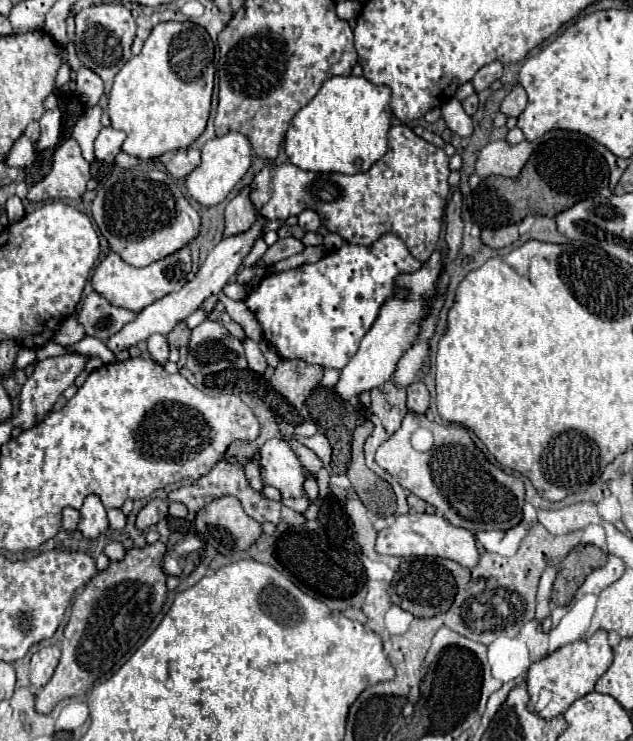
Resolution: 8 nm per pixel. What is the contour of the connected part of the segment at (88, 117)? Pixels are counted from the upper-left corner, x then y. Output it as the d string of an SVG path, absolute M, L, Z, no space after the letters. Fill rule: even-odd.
M100 105L86 109L86 113L78 119L78 123L74 125L74 131L72 131L72 137L78 141L84 159L90 163L94 163L94 139L98 137L100 129L102 129L100 115L102 115Z

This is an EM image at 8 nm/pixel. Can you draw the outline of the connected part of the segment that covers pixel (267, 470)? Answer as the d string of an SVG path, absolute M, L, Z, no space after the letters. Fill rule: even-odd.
M272 438L260 448L260 473L264 485L272 485L282 491L282 499L300 497L304 493L304 473L302 463L290 449L290 445L282 439Z

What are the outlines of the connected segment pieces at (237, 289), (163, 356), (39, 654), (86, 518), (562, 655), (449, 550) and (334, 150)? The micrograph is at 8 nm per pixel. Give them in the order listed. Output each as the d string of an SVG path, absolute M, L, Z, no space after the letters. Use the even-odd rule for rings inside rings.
M230 281L222 291L224 291L226 297L230 297L230 299L234 299L234 301L246 297L246 289L244 289L244 285L238 285L236 281Z
M156 333L156 335L150 335L146 343L148 343L148 353L150 353L150 357L152 357L156 363L166 365L166 361L168 361L168 341L166 341L166 337Z
M50 645L50 647L36 651L32 655L32 661L30 661L30 683L36 689L44 687L50 681L58 661L60 661L60 649L56 645Z
M88 495L84 499L84 505L80 507L80 525L78 525L78 529L82 531L84 537L90 537L90 539L96 539L98 535L102 535L108 529L106 509L104 509L98 495Z
M604 629L596 631L586 641L582 639L562 645L554 653L532 663L526 679L530 693L528 709L544 719L552 719L564 713L576 699L594 691L596 681L606 673L610 663L612 663L612 647L608 645L608 631Z
M406 513L396 517L396 521L382 529L376 539L376 551L382 555L418 555L418 557L444 557L460 563L462 567L476 567L480 561L480 553L476 547L476 537L472 531L464 527L454 527L440 513Z
M354 75L330 77L328 81L324 81L316 97L294 115L286 133L286 155L296 167L304 171L318 171L318 173L338 171L346 175L368 171L388 149L386 135L392 117L390 99L392 99L390 87L374 85L366 77L354 77Z

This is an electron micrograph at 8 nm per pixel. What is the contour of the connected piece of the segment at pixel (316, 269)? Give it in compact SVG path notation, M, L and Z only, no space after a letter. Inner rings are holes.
M388 233L380 237L380 241L372 243L370 247L360 247L360 245L350 245L344 243L342 249L324 255L316 263L302 265L298 269L282 271L268 275L262 279L262 283L246 297L248 309L256 315L264 329L264 339L270 341L282 359L304 359L314 365L322 367L336 367L342 369L350 357L358 351L360 339L366 335L366 331L372 327L372 323L378 317L380 305L392 295L392 281L400 273L412 273L420 269L420 261L416 261L404 241L400 237Z

